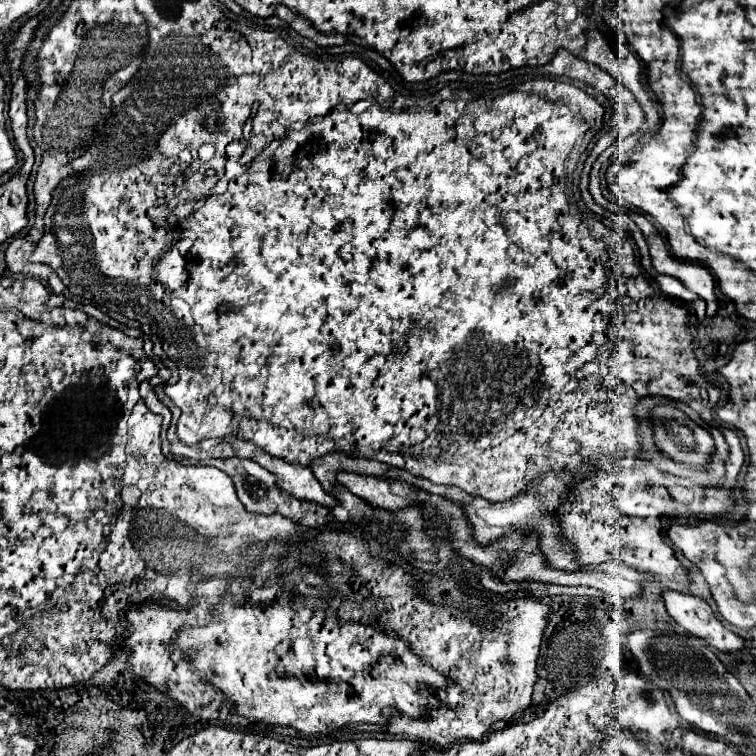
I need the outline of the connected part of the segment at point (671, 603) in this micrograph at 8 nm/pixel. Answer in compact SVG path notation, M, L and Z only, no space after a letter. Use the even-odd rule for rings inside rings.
M665 588L661 592L661 598L667 612L681 628L685 628L685 632L707 640L707 644L719 648L721 652L735 652L743 648L745 640L735 632L727 630L703 598L671 588Z

